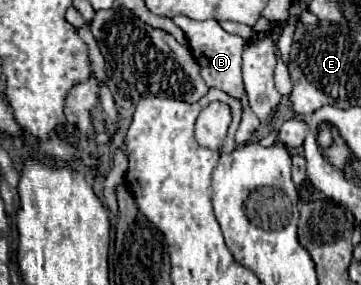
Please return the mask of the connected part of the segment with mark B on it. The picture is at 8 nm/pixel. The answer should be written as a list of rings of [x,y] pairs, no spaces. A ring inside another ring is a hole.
[[[176,16],[174,22],[184,30],[190,52],[196,58],[196,62],[200,64],[200,74],[204,76],[204,82],[208,86],[214,86],[214,88],[228,92],[234,98],[240,98],[244,92],[242,52],[244,52],[244,48],[250,46],[250,40],[236,36],[236,34],[228,34],[226,30],[222,30],[222,26],[216,20],[200,22],[200,20],[192,20],[188,16]]]

